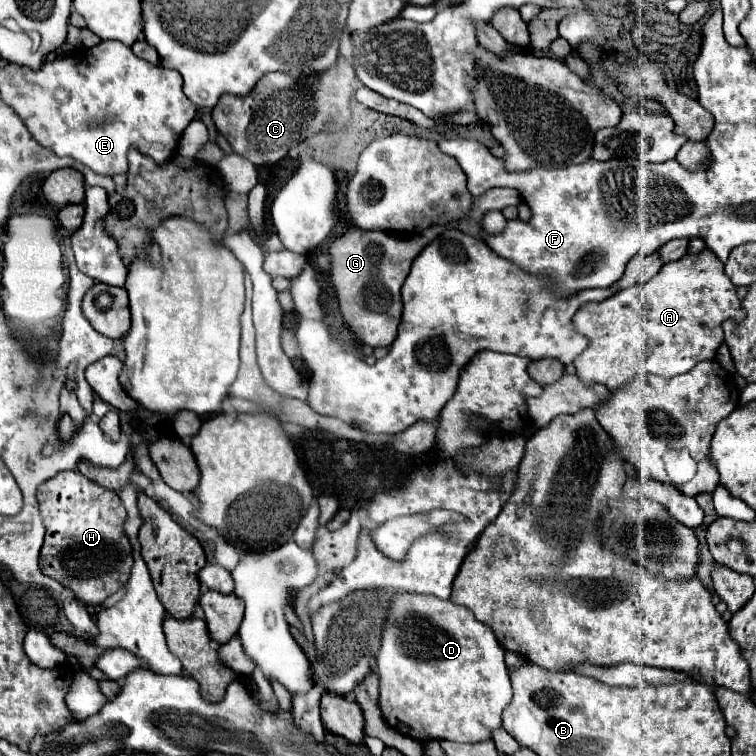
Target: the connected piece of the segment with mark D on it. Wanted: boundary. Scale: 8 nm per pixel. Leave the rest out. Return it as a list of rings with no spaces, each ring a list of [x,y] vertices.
[[[410,592],[394,594],[382,634],[382,646],[376,654],[376,670],[380,676],[380,710],[386,722],[418,742],[490,740],[492,730],[502,728],[502,710],[512,700],[504,648],[498,644],[490,626],[478,622],[468,608],[436,596]]]

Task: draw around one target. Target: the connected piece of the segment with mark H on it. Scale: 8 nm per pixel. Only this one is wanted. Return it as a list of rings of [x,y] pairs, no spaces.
[[[60,472],[38,486],[36,498],[46,526],[40,570],[70,588],[88,606],[102,604],[126,586],[132,570],[132,546],[124,532],[126,508],[116,492],[106,490],[80,472]]]

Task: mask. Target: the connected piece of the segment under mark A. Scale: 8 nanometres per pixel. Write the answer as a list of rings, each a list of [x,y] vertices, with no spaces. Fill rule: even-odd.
[[[704,248],[698,254],[686,254],[680,260],[664,264],[658,276],[654,276],[650,282],[624,288],[602,302],[584,304],[576,312],[574,326],[590,340],[588,348],[574,360],[576,374],[584,384],[594,384],[596,380],[610,390],[620,388],[624,382],[630,382],[640,372],[650,372],[664,378],[684,374],[694,364],[702,360],[712,360],[716,356],[716,350],[722,344],[724,320],[730,318],[742,320],[744,316],[746,314],[742,312],[740,298],[736,296],[736,286],[724,274],[724,264],[714,256],[714,252]]]

